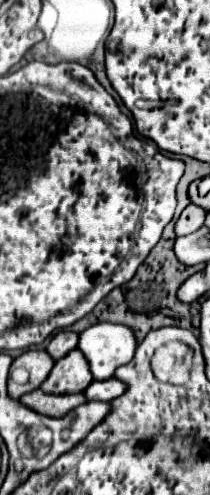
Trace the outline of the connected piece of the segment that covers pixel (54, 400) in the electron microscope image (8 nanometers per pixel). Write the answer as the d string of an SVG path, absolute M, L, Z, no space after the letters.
M36 389L32 393L22 395L20 401L24 401L30 409L36 409L38 413L42 413L46 417L64 417L70 409L86 403L88 399L84 393L50 395L50 393L44 393L42 389Z

